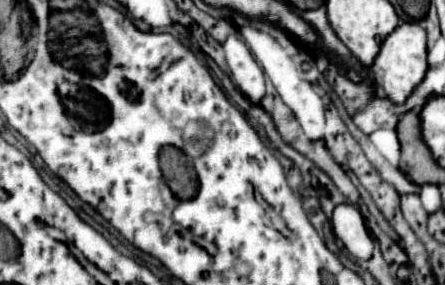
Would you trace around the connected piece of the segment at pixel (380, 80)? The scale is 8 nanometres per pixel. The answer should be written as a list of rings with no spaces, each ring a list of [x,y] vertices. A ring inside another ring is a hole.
[[[403,23],[399,25],[381,45],[381,51],[371,65],[375,85],[383,89],[383,93],[397,105],[403,105],[413,89],[423,81],[427,73],[427,35],[417,23]]]

